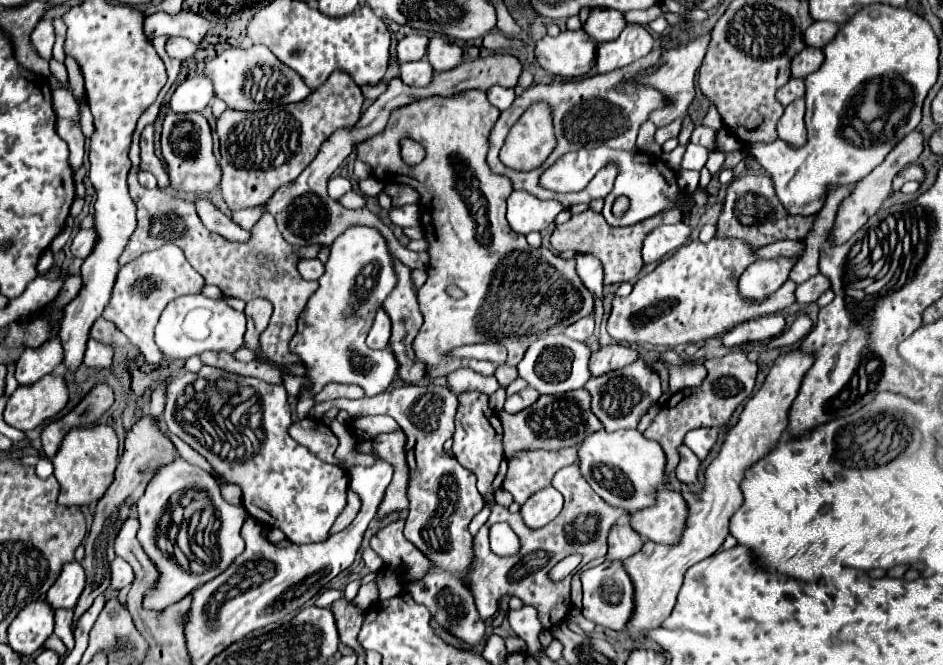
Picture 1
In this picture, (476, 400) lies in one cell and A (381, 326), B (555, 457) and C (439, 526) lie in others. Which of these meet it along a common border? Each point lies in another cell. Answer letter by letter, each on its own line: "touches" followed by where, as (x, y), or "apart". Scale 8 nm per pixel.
A: apart
B: touches (505, 471)
C: touches (471, 472)

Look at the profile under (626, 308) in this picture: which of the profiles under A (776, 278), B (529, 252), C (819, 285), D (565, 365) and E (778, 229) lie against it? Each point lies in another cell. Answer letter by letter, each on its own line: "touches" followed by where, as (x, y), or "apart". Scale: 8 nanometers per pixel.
A: touches (749, 299)
B: apart
C: touches (794, 293)
D: apart
E: touches (739, 240)

